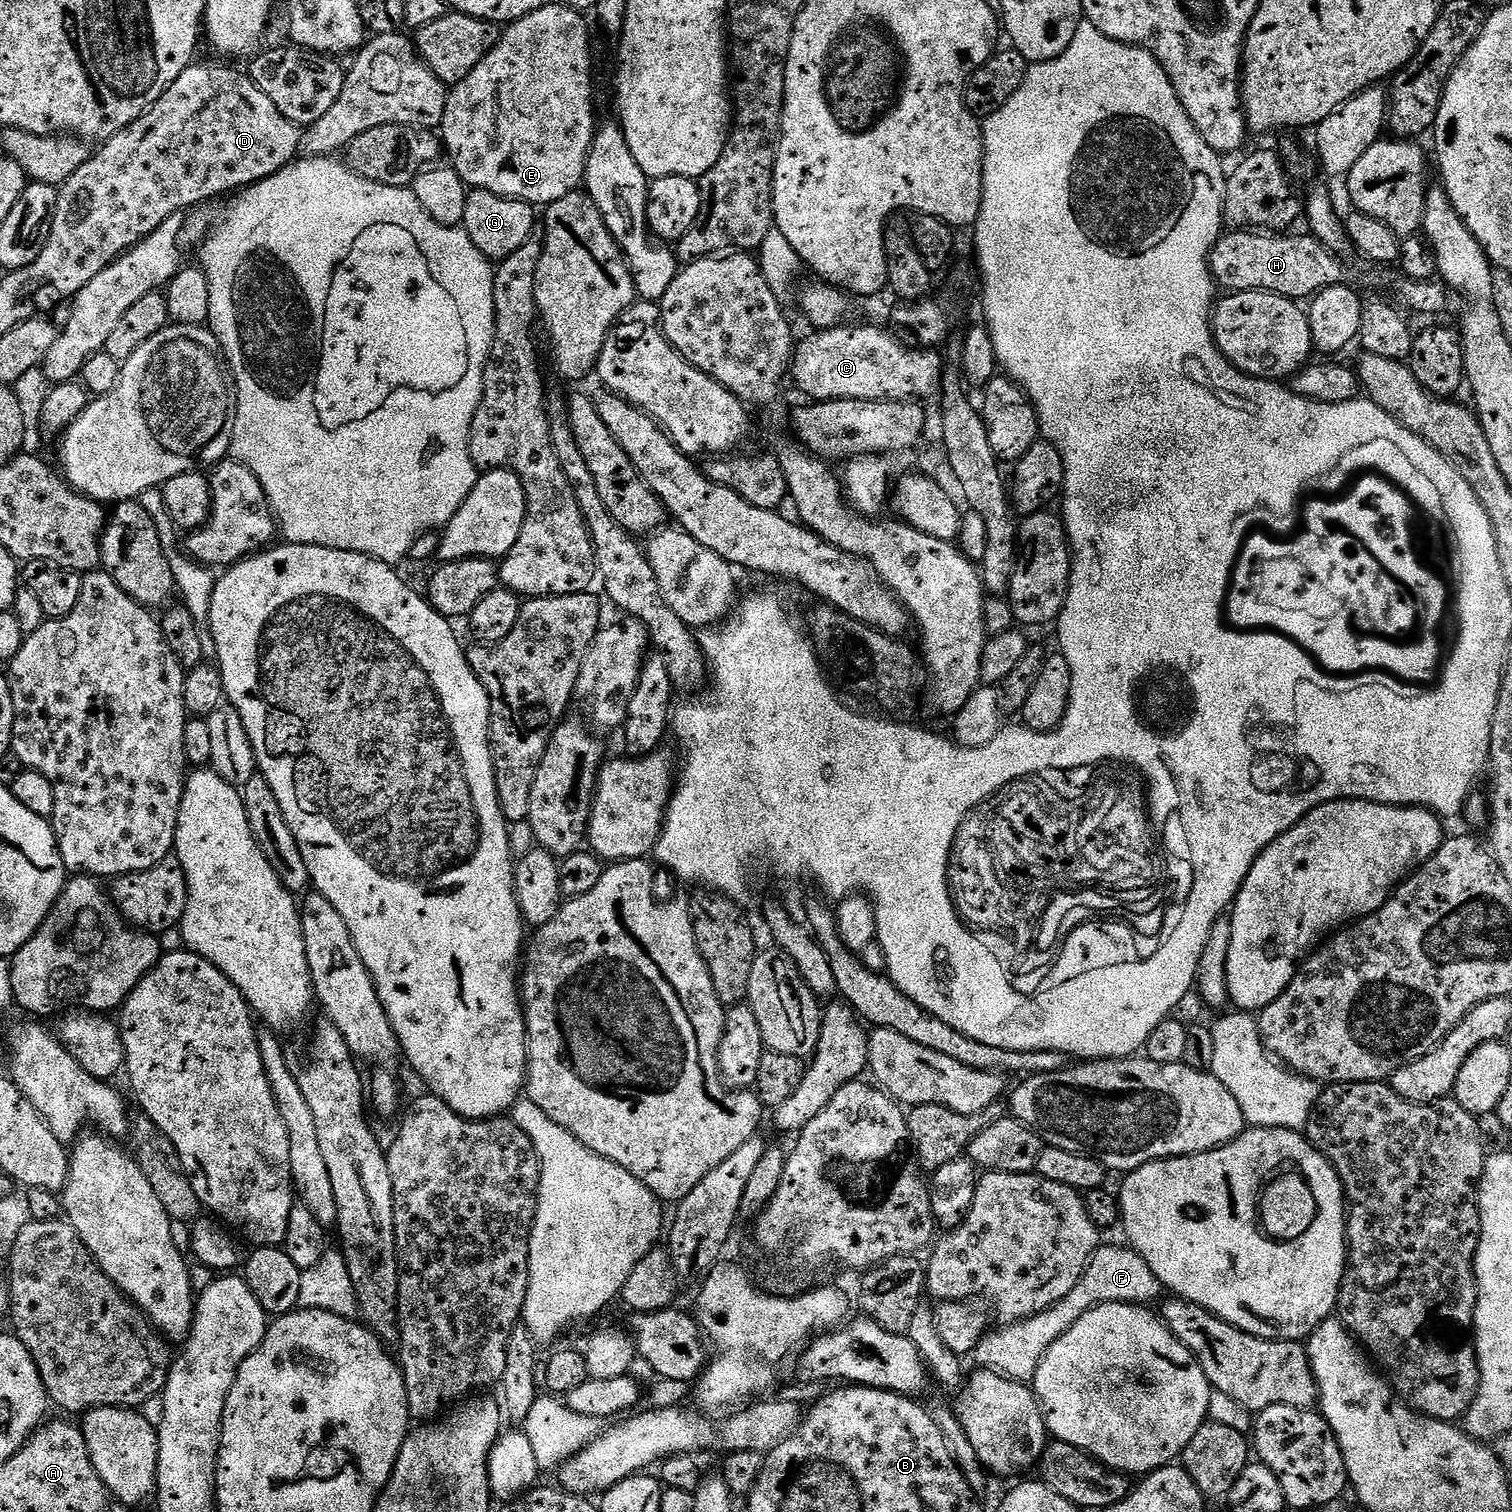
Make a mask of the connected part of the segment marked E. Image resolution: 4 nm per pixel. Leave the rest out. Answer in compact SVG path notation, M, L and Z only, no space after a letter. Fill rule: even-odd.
M549 2L546 6L534 10L523 16L521 20L514 20L501 31L500 40L470 70L470 74L464 81L454 85L449 91L446 102L446 114L440 123L439 131L442 133L442 148L450 159L450 167L464 179L469 189L481 188L490 190L490 194L508 196L512 200L525 200L533 206L547 206L558 198L566 198L566 194L577 191L584 183L584 171L588 155L592 149L592 140L596 137L598 119L592 109L592 40L588 37L588 24L581 13L568 8L562 2Z

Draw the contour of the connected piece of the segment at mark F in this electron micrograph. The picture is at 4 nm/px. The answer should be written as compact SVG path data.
M1112 1244L1109 1248L1107 1246L1097 1248L1092 1259L1088 1261L1088 1266L1085 1268L1078 1286L1074 1286L1074 1290L1070 1290L1070 1294L1066 1294L1066 1298L1062 1298L1062 1302L1058 1302L1030 1318L1019 1320L1016 1324L1005 1324L997 1327L997 1332L989 1331L985 1334L977 1342L976 1348L973 1349L970 1355L972 1360L976 1359L975 1367L980 1370L997 1372L1000 1376L1009 1376L1011 1380L1031 1381L1046 1354L1046 1350L1050 1350L1050 1346L1054 1346L1054 1342L1058 1342L1058 1338L1062 1338L1062 1334L1066 1334L1066 1330L1070 1330L1070 1326L1074 1326L1074 1322L1078 1322L1078 1318L1082 1318L1082 1314L1086 1314L1090 1309L1096 1308L1100 1304L1139 1304L1148 1306L1151 1305L1151 1300L1158 1299L1157 1301L1159 1301L1162 1285L1159 1278L1154 1274L1154 1270L1150 1270L1148 1263L1137 1252L1133 1252L1131 1247L1123 1247L1119 1248L1118 1245Z

